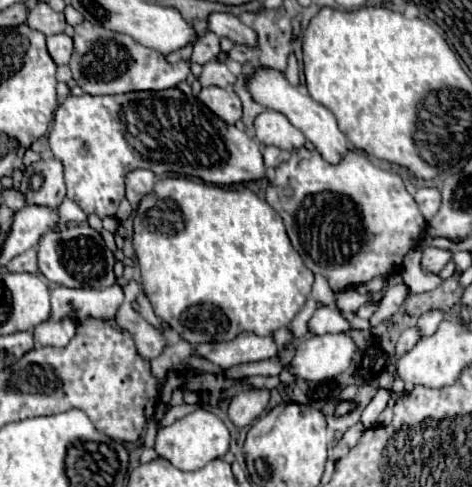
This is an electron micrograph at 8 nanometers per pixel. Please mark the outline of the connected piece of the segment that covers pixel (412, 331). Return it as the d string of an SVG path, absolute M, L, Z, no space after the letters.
M409 327L401 333L399 341L397 341L397 357L403 355L405 351L409 351L411 347L415 347L415 343L421 339L421 331L419 327Z

